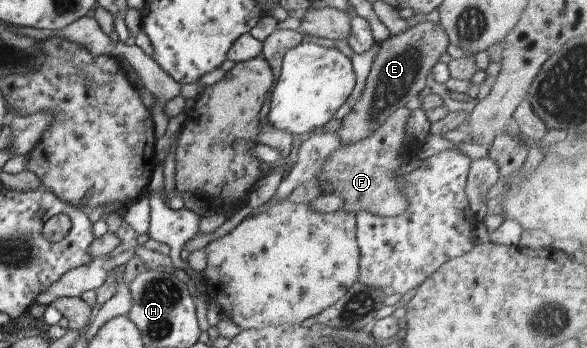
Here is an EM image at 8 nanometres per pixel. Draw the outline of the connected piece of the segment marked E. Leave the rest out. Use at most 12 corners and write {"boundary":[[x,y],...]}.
{"boundary":[[426,21],[379,44],[340,146],[369,137],[425,86],[448,44]]}

